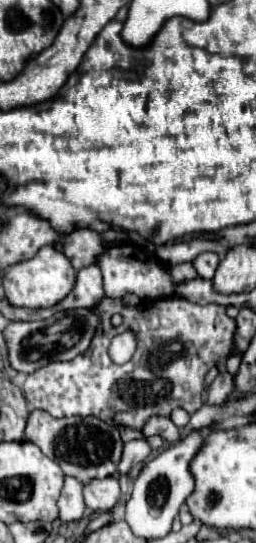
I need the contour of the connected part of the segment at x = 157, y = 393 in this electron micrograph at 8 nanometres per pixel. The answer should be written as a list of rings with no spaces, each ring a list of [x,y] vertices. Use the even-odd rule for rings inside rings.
[[[103,298],[101,304],[95,308],[101,328],[97,328],[97,336],[93,338],[93,344],[77,358],[69,362],[51,362],[37,372],[29,374],[25,384],[23,384],[23,394],[27,402],[37,408],[45,410],[55,418],[65,418],[65,416],[99,416],[107,424],[123,424],[133,430],[141,430],[145,420],[149,416],[169,416],[173,408],[185,408],[189,414],[197,412],[203,404],[203,380],[205,374],[217,364],[219,358],[227,358],[229,352],[233,352],[233,336],[235,336],[235,320],[225,314],[225,306],[221,304],[193,304],[185,298],[165,298],[165,300],[153,300],[143,306],[125,306],[121,300],[111,300]],[[121,314],[123,324],[119,328],[111,326],[111,316]],[[131,330],[137,338],[137,350],[133,358],[117,366],[107,354],[109,342],[113,336]]]

